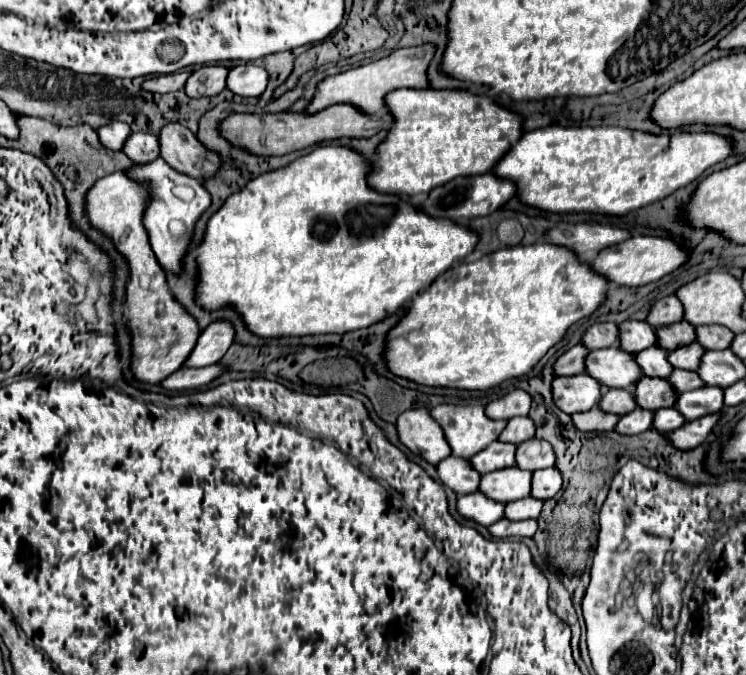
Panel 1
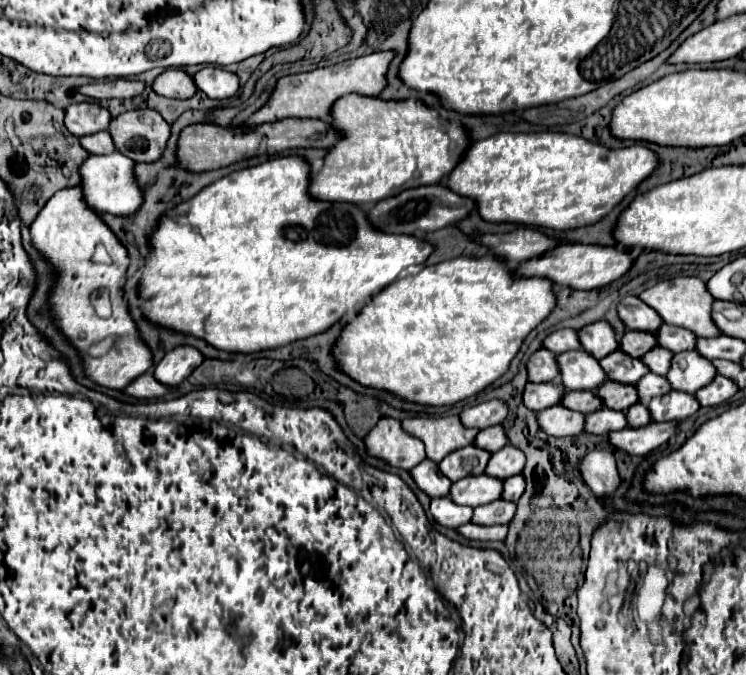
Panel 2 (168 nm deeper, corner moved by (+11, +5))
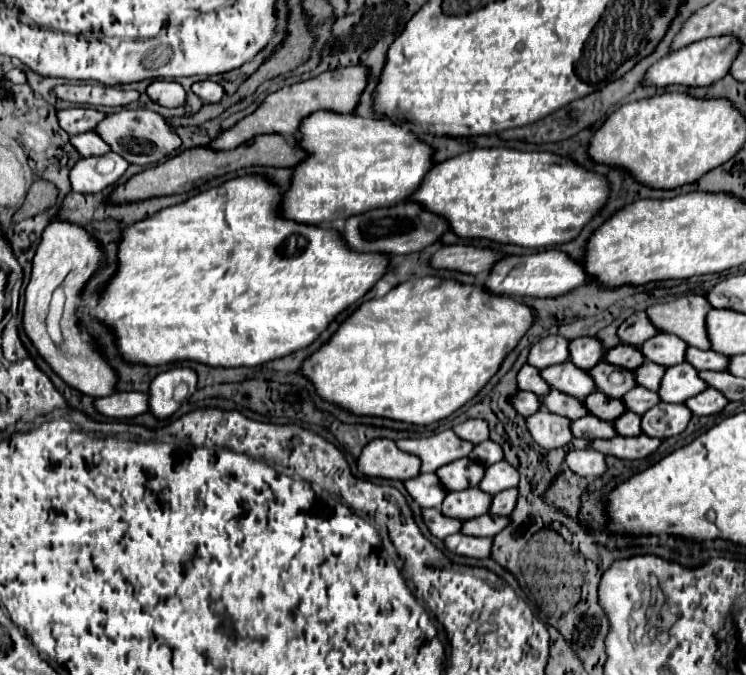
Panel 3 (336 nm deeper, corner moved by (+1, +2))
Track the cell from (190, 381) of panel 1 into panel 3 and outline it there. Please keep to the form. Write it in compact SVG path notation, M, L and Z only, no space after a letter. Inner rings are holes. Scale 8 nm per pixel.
M116 392L96 400L100 414L108 418L134 418L148 410L148 392Z

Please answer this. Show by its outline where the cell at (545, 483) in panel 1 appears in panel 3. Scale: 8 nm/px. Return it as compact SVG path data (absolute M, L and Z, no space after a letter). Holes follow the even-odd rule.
M518 488L502 490L500 494L494 496L492 506L490 506L490 514L494 514L494 516L510 516L514 512L516 502L518 502Z

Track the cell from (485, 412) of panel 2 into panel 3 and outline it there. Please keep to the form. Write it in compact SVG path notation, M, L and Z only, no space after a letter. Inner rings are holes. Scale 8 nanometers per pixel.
M476 418L476 420L466 420L458 426L452 428L456 432L456 436L460 436L462 440L470 440L474 444L480 444L484 440L490 438L490 428L488 428L488 422L482 420L482 418Z

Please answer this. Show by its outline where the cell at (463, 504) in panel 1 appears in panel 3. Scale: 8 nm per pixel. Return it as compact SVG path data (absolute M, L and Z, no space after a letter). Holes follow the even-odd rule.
M428 508L428 510L422 512L422 516L424 516L424 522L428 524L430 532L436 538L440 538L440 540L444 540L446 536L462 530L462 520L458 520L458 518L446 518L438 508Z

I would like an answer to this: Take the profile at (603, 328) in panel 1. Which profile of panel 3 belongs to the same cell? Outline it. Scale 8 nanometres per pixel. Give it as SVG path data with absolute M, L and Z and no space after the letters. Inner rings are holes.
M546 336L540 342L536 342L530 350L528 356L528 364L544 370L548 366L566 362L570 358L570 350L568 350L570 340L566 340L564 336Z

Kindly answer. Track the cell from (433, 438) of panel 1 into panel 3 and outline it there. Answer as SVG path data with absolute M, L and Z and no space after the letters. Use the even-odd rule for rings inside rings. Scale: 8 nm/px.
M374 438L368 442L358 458L358 468L370 478L396 478L408 480L420 472L420 458L398 450L396 442L390 438Z

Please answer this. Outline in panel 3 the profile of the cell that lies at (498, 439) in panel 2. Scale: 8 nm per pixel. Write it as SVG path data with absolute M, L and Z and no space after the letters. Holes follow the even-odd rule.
M486 440L486 442L480 442L478 446L474 446L470 458L482 462L484 466L490 466L490 464L496 464L498 460L502 460L504 454L502 454L502 446L498 446L498 442Z

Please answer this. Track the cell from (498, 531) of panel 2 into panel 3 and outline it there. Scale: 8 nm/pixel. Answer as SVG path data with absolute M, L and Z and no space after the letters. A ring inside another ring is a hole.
M452 534L444 540L444 546L448 552L456 552L470 558L486 558L492 550L492 538L474 538L468 534Z

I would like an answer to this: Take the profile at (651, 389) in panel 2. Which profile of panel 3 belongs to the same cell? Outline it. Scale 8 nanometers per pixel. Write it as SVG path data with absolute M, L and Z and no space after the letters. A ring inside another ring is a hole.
M634 386L634 390L630 390L622 400L624 400L626 408L636 414L644 414L646 410L650 410L652 406L656 406L660 402L658 392L646 390L644 386Z

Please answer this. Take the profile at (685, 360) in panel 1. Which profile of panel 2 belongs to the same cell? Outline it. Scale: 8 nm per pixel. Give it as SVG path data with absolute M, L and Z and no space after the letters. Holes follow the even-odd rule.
M652 347L640 361L642 361L652 373L656 373L656 375L666 375L666 373L668 373L668 363L672 361L672 355L668 355L668 351L660 351L660 347Z

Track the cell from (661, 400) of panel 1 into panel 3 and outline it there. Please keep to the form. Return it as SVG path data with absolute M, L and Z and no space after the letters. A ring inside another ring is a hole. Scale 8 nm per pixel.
M602 392L590 394L584 400L584 404L586 404L590 414L594 414L594 416L598 416L602 420L610 420L610 422L614 422L616 418L620 418L626 412L626 408L622 406L622 398L610 398L610 396L602 394Z

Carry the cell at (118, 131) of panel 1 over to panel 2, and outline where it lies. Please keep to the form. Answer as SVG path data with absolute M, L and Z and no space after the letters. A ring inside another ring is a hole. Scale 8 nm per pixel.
M78 103L66 109L64 125L74 137L84 137L96 131L104 131L110 119L112 115L108 113L108 109L100 107L98 103Z

